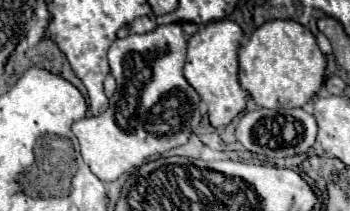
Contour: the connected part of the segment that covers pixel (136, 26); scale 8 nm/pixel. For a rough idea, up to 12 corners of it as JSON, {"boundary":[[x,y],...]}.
{"boundary":[[139,17],[131,24],[129,32],[144,34],[158,25],[153,17]]}

